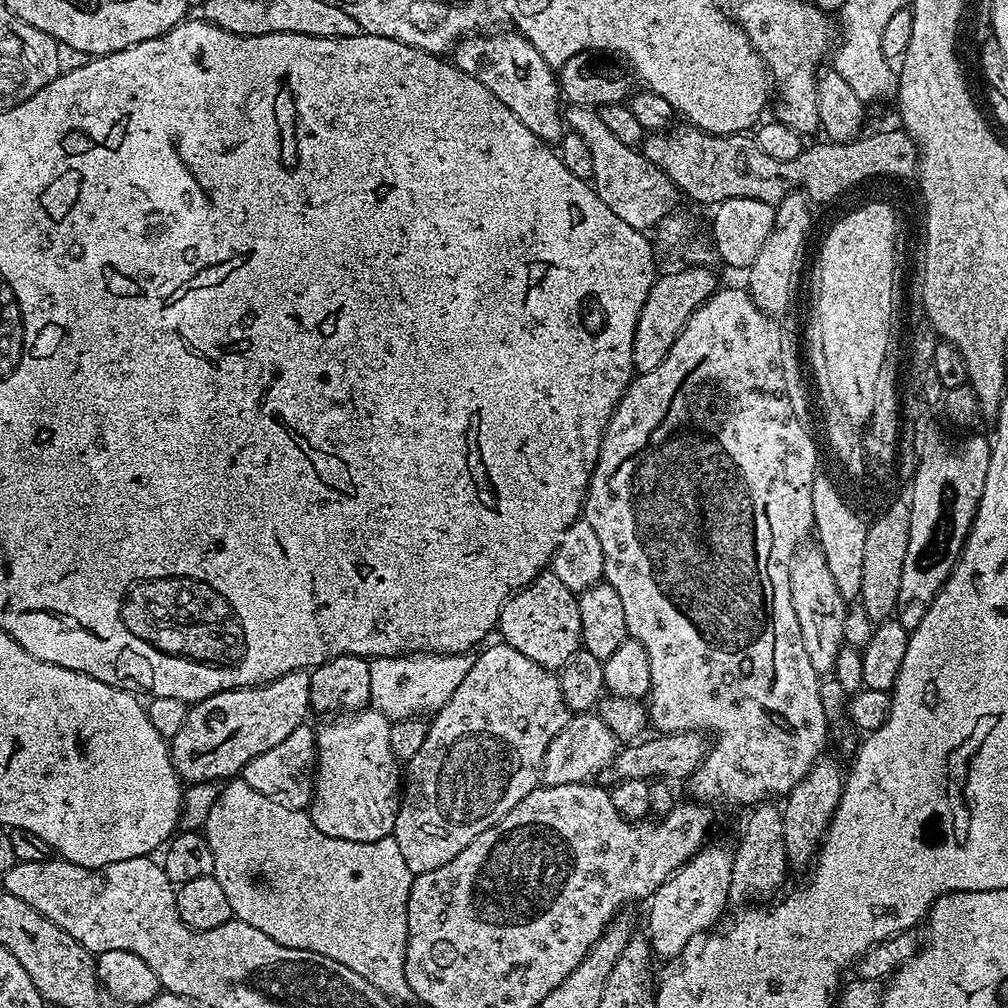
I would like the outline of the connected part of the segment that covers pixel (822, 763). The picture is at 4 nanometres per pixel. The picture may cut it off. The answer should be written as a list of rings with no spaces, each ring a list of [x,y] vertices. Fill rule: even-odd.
[[[821,754],[814,762],[814,766],[810,766],[806,778],[802,778],[802,782],[798,782],[798,786],[794,786],[794,790],[790,790],[782,800],[784,845],[788,863],[793,869],[804,867],[807,869],[813,863],[842,796],[845,773],[842,768],[840,772],[839,762],[828,755]]]

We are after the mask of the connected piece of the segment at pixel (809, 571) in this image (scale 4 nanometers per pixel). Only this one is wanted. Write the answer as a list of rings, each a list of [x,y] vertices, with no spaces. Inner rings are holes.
[[[808,542],[796,549],[790,566],[790,594],[794,602],[794,618],[798,618],[798,626],[802,630],[802,646],[806,646],[810,666],[814,666],[818,673],[831,673],[840,648],[845,646],[842,622],[849,605],[845,596],[838,594],[838,585],[830,574],[830,566],[826,566],[826,558],[815,543]]]

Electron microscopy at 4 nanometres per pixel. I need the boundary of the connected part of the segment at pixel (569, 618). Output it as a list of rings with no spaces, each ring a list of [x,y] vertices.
[[[545,570],[539,576],[535,576],[532,582],[513,592],[512,596],[502,606],[500,611],[500,623],[498,625],[498,636],[503,643],[510,645],[518,654],[526,654],[530,662],[538,662],[538,666],[549,670],[559,670],[564,667],[566,662],[575,652],[581,651],[582,645],[582,614],[578,614],[577,593],[566,590],[565,584],[554,578],[551,570]]]

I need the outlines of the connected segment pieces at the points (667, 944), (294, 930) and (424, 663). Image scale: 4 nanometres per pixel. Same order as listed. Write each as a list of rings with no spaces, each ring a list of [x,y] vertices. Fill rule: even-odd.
[[[705,843],[700,853],[677,870],[662,886],[658,886],[658,890],[650,898],[647,905],[649,908],[646,939],[657,957],[679,957],[693,941],[713,929],[725,915],[724,907],[729,907],[732,852],[720,844],[712,843]]]
[[[243,778],[229,779],[221,788],[224,789],[217,794],[216,801],[208,808],[208,817],[204,820],[202,835],[209,844],[214,858],[212,875],[215,876],[218,886],[222,886],[226,898],[230,898],[233,917],[246,922],[246,926],[254,926],[254,930],[262,930],[262,934],[274,938],[274,942],[282,946],[290,946],[294,950],[310,950],[314,954],[326,954],[334,958],[334,962],[342,962],[342,966],[350,966],[354,974],[362,974],[366,982],[378,986],[378,990],[382,990],[385,995],[397,1002],[411,1001],[412,991],[406,982],[406,946],[408,945],[408,899],[414,874],[406,866],[402,858],[402,850],[398,850],[396,837],[383,836],[382,839],[374,842],[350,842],[342,838],[330,838],[322,834],[318,826],[314,826],[312,817],[307,811],[290,810],[286,806],[278,806],[278,802],[270,802],[266,794],[258,794],[258,790],[254,790],[254,786],[247,784]]]
[[[466,652],[456,656],[413,654],[410,656],[378,656],[370,663],[370,704],[390,722],[421,714],[435,714],[458,690],[462,678],[470,674],[473,657]]]

